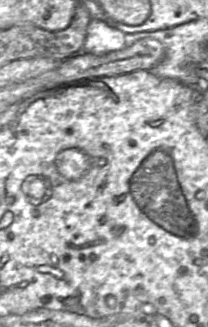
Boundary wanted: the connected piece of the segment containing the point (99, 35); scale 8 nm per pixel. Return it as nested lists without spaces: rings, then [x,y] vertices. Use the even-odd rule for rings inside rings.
[[[92,18],[87,27],[86,39],[81,52],[103,55],[126,47],[125,33]]]

